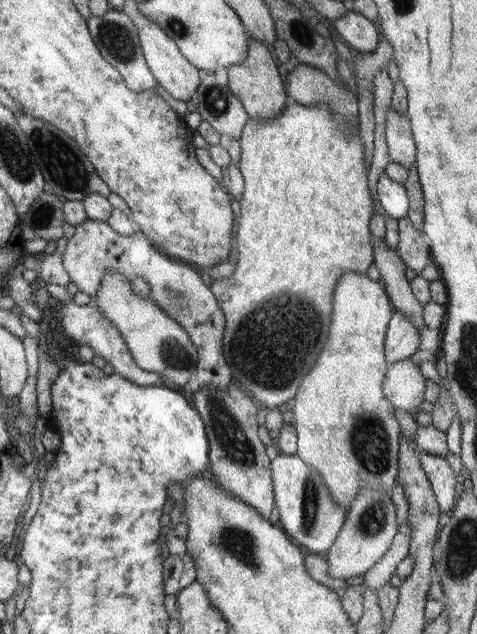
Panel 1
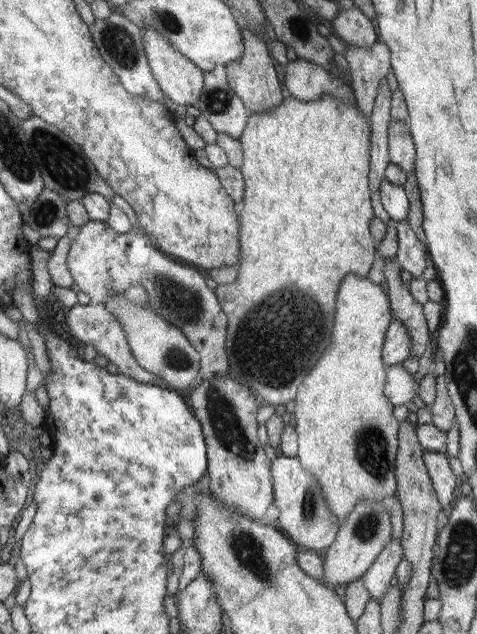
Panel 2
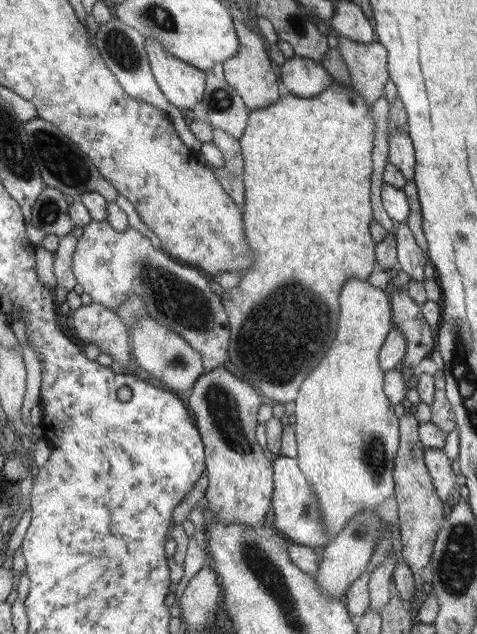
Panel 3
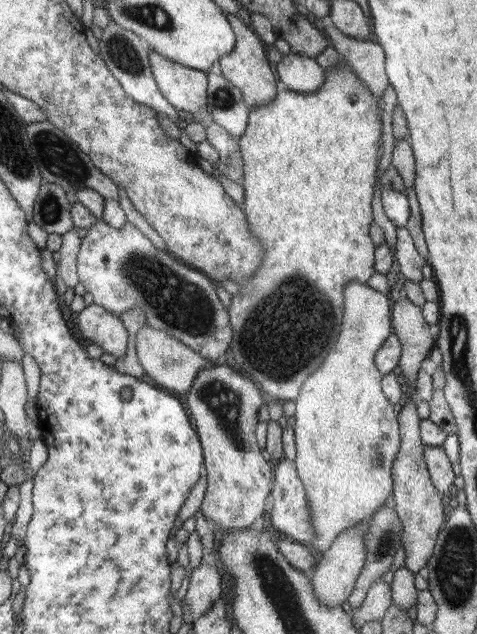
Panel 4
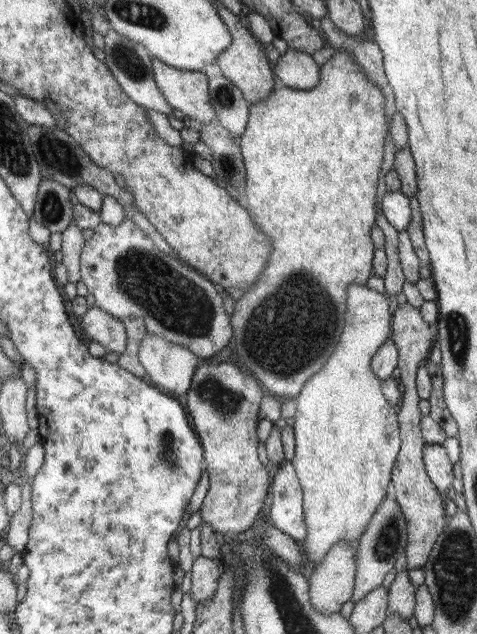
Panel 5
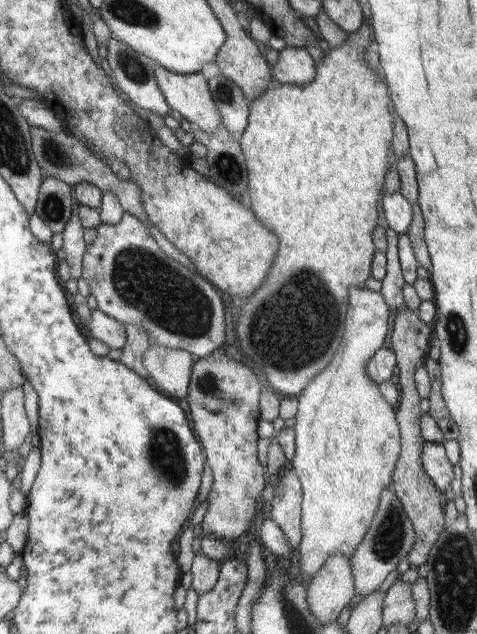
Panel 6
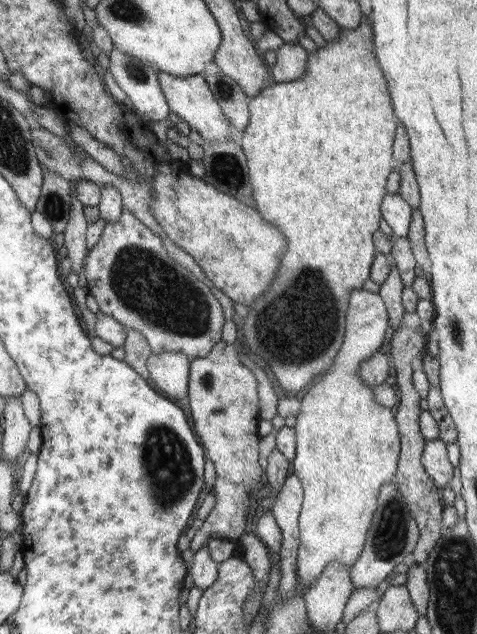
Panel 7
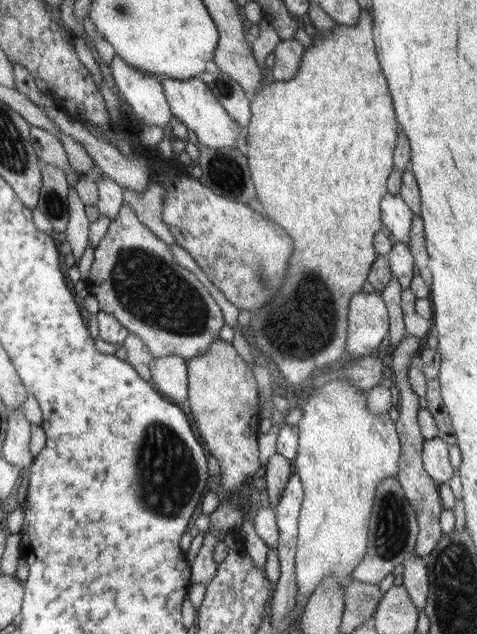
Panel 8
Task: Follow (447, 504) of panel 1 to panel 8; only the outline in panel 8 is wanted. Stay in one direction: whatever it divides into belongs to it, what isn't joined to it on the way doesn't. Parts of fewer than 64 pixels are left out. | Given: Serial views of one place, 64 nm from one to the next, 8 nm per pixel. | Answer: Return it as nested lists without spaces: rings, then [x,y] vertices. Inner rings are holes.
[[[439,438],[425,439],[422,445],[422,468],[433,483],[445,484],[453,476],[448,449],[450,447]]]

